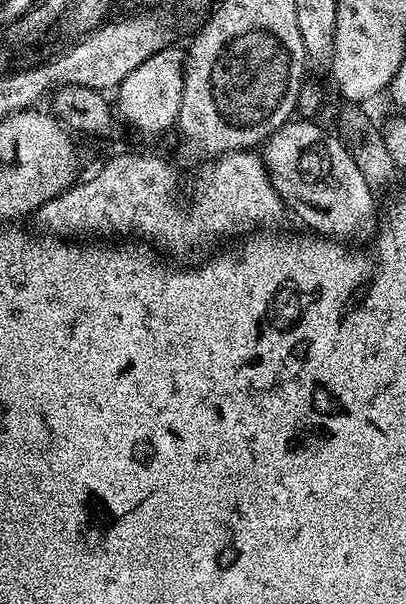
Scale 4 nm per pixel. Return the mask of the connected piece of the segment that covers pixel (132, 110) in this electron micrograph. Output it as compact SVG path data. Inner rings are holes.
M164 47L152 54L152 58L140 62L140 66L136 66L136 70L132 70L132 74L128 74L128 78L124 78L124 82L116 89L117 115L121 119L123 116L132 127L142 132L166 132L169 128L173 129L180 114L187 53L174 47Z

